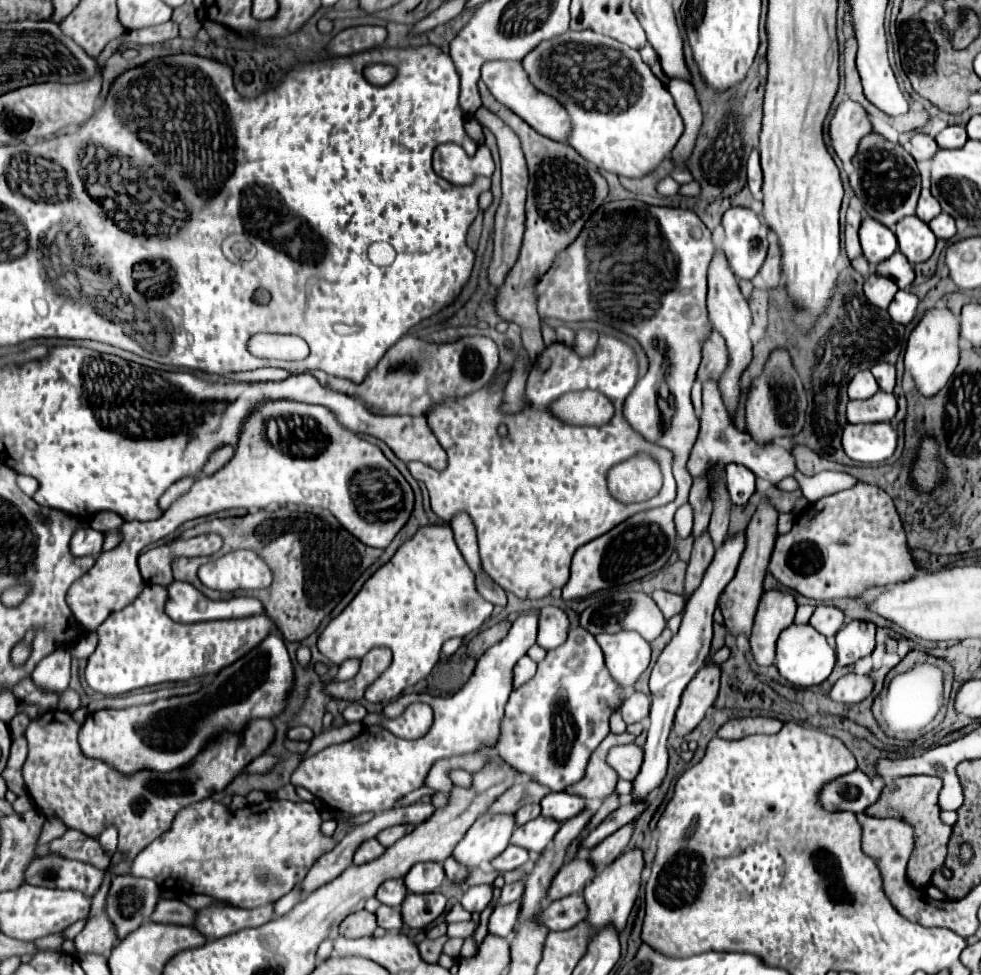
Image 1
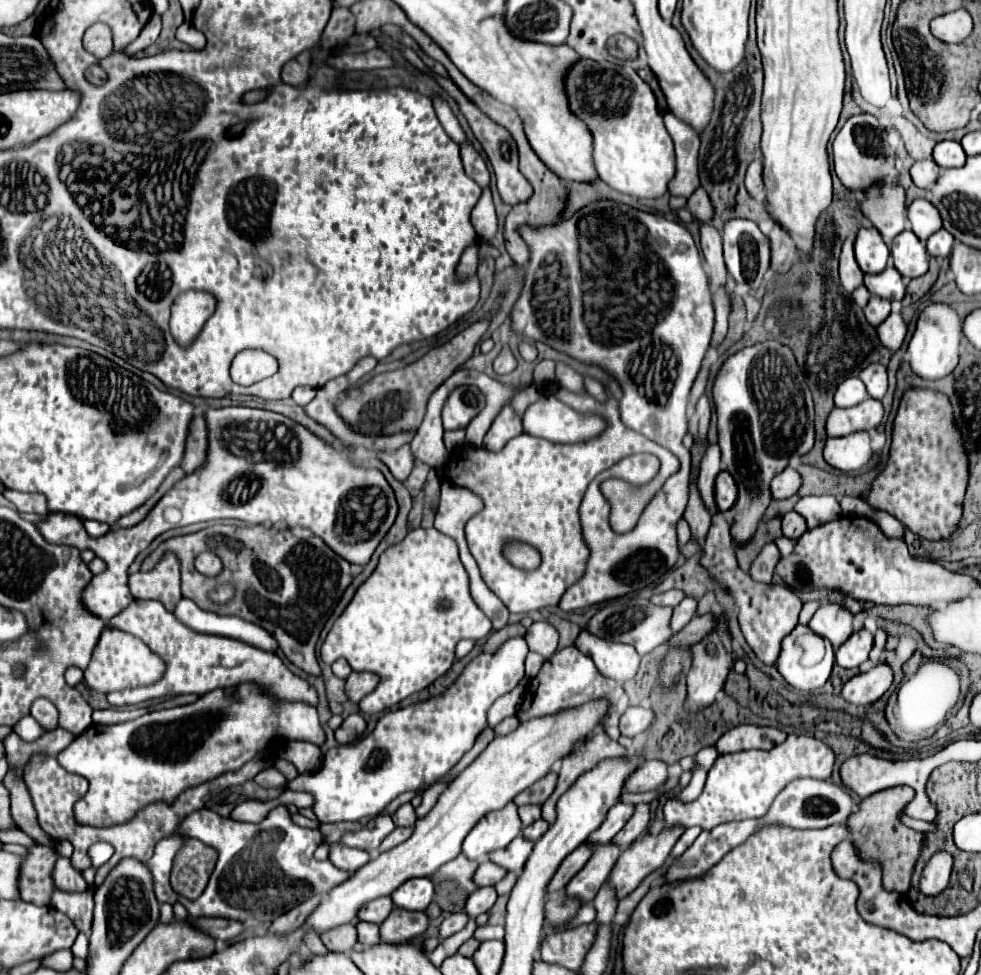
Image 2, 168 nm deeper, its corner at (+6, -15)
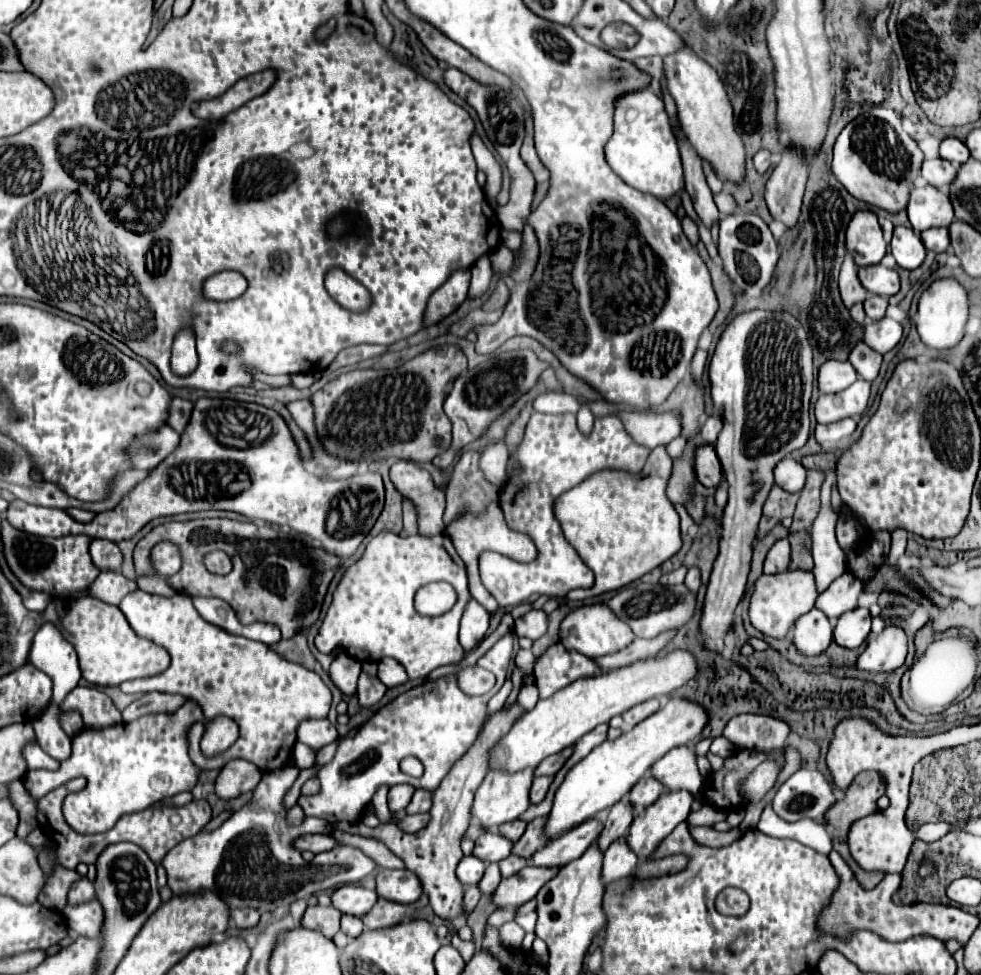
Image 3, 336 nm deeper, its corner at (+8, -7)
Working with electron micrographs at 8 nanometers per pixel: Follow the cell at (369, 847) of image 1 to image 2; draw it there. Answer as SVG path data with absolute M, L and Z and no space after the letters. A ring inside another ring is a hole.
M329 843L329 861L349 873L355 873L357 869L361 869L367 861L371 859L371 855L367 851L361 849L353 849L347 847L343 843Z

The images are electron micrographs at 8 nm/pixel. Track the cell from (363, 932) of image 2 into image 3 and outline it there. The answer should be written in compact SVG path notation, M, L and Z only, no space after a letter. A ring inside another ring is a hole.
M343 915L341 931L355 939L355 937L359 937L363 933L363 921L359 917L353 917L353 915Z

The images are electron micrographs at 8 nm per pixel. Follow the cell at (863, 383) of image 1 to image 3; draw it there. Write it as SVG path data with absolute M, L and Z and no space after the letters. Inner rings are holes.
M823 363L819 369L819 391L821 393L839 393L857 381L857 371L847 363Z

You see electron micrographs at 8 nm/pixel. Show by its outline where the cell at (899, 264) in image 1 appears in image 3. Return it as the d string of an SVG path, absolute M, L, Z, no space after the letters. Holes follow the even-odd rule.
M887 252L879 264L859 269L861 285L869 293L891 297L891 295L899 293L899 273L897 268L893 255Z

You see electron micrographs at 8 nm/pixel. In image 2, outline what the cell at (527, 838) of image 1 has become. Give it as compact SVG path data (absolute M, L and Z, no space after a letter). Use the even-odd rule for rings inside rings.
M519 835L503 851L493 851L493 855L489 855L489 861L497 863L499 867L505 867L507 871L521 871L527 857L531 855L531 849L533 849L533 843Z

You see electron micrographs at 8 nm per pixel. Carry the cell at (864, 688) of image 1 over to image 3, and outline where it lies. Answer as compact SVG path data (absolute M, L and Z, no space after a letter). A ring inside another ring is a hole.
M885 627L875 641L867 645L867 649L859 655L855 667L859 671L873 673L891 673L899 669L907 655L907 637L903 629Z

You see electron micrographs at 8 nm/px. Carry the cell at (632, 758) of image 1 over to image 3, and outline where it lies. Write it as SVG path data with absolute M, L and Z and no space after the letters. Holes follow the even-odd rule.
M675 747L665 753L659 761L653 763L651 773L653 779L659 779L665 787L663 789L687 789L693 795L703 793L705 779L697 771L695 765L695 751L693 747Z

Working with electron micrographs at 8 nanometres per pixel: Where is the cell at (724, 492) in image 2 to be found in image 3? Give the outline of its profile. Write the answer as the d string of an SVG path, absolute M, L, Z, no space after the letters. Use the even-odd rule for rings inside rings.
M701 445L699 451L695 451L695 473L699 483L705 485L707 489L717 489L721 485L723 469L713 447Z

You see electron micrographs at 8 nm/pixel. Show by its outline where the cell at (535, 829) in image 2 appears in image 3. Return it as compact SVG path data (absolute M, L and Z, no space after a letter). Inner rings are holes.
M517 819L515 823L505 823L505 827L501 827L501 835L507 835L511 841L517 841L523 833L525 833L527 823L523 819Z

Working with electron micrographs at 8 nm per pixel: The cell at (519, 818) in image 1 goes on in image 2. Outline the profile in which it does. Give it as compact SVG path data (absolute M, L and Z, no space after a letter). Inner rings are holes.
M537 805L519 807L519 817L523 821L523 827L527 827L527 825L531 825L533 821L537 821L541 817L541 807L537 807Z

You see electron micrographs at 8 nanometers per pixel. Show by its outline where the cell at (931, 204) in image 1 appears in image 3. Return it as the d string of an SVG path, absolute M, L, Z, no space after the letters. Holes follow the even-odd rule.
M931 185L917 187L911 191L907 213L909 213L911 227L917 233L931 227L949 227L951 221L955 219L947 195Z

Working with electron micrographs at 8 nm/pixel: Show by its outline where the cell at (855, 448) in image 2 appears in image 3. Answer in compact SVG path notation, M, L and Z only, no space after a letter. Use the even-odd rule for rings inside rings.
M841 419L839 423L831 423L831 425L817 425L815 427L815 439L823 445L823 443L833 443L837 445L841 439L853 435L853 431L857 429L857 423L853 419Z

